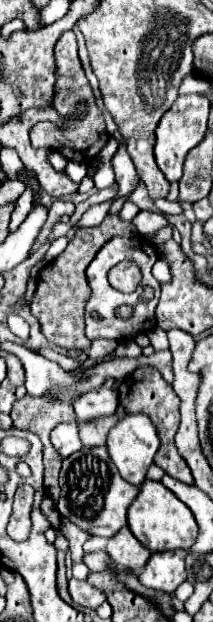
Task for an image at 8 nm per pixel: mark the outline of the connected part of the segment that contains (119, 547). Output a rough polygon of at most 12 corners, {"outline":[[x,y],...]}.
{"outline":[[124,526],[112,538],[92,536],[84,552],[104,550],[124,570],[140,572],[150,558]]}

